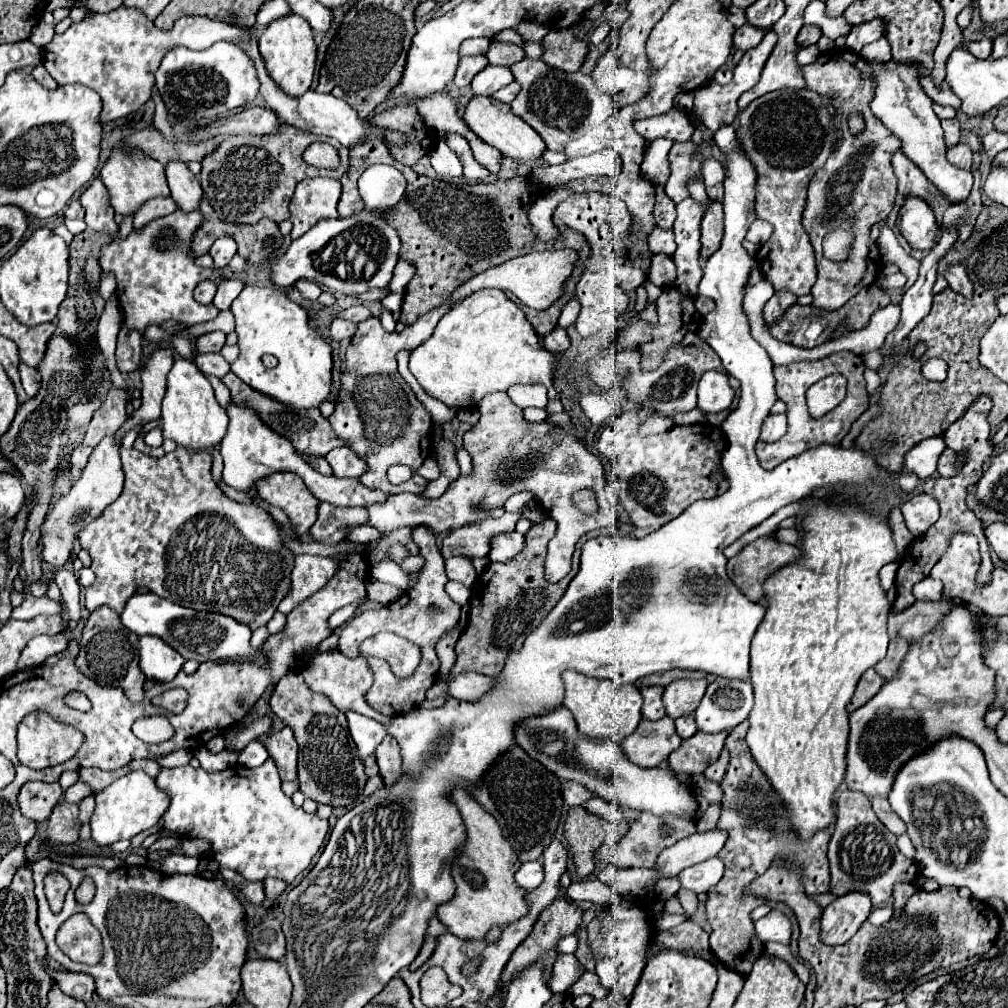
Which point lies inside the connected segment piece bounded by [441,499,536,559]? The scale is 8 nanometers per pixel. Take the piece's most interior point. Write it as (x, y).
(471, 540)

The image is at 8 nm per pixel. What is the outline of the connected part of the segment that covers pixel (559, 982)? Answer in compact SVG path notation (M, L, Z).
M558 957L556 965L552 969L550 977L550 989L556 993L566 993L584 973L584 967L578 963L578 959L572 957Z

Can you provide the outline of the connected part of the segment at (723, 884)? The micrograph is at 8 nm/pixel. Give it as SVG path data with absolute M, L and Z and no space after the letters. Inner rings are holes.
M742 721L728 735L728 741L726 741L726 749L730 751L730 765L720 783L724 797L720 803L722 811L716 825L716 829L722 829L728 833L728 841L718 853L718 857L724 861L726 871L720 883L708 889L708 899L706 899L706 919L712 927L712 933L710 933L712 951L722 963L726 963L728 969L740 973L744 979L748 977L756 959L764 953L764 943L758 941L758 937L754 937L754 923L750 919L750 913L758 905L766 903L764 899L750 895L746 891L746 885L756 877L760 877L770 867L776 855L788 853L792 857L798 857L802 865L802 877L804 877L808 895L828 891L830 871L827 849L828 841L832 837L830 829L822 829L814 833L814 837L800 841L798 833L790 831L792 825L788 823L788 809L778 797L778 793L772 789L770 781L764 777L758 763L754 761L746 745L746 733L748 733L748 721Z

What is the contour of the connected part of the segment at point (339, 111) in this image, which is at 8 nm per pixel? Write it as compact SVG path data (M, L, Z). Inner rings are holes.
M232 17L230 23L236 25L236 27L240 27L240 29L244 29L244 31L248 31L248 37L246 37L246 39L240 39L238 45L240 45L240 49L242 49L244 53L248 53L248 55L252 57L252 61L254 61L254 65L256 65L256 75L258 75L258 79L260 79L260 95L266 99L268 109L272 109L284 123L294 125L296 129L302 129L302 131L308 131L308 133L314 133L314 135L328 135L328 137L334 137L334 139L338 139L344 147L350 147L350 145L354 145L356 141L362 141L368 133L376 133L378 137L386 137L386 139L392 141L394 145L404 145L406 137L404 137L402 133L396 133L396 131L390 131L390 129L378 129L378 127L370 125L368 121L362 121L362 119L358 117L358 113L356 113L344 99L338 99L338 97L326 95L326 93L318 93L318 91L314 91L314 89L308 89L308 91L306 91L304 95L300 95L300 97L292 97L292 95L284 93L284 91L278 87L278 83L268 75L268 71L266 71L266 67L264 67L264 61L262 61L262 57L260 57L260 53L258 53L258 33L256 33L256 29L238 23L236 17Z

